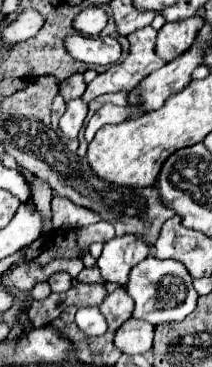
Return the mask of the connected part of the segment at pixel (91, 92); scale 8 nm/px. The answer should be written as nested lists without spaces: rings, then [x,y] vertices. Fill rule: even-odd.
[[[146,26],[130,34],[130,54],[124,62],[110,66],[110,70],[98,74],[86,88],[82,100],[88,104],[100,94],[106,92],[130,92],[138,82],[152,70],[162,68],[162,58],[155,52],[157,31]]]

